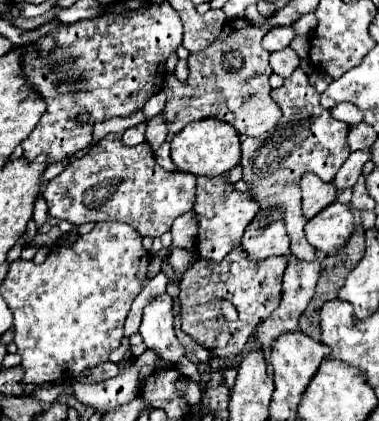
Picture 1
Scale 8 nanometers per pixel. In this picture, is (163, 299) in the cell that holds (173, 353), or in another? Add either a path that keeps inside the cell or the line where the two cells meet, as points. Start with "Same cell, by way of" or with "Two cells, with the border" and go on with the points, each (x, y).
Same cell, by way of (164, 353)

